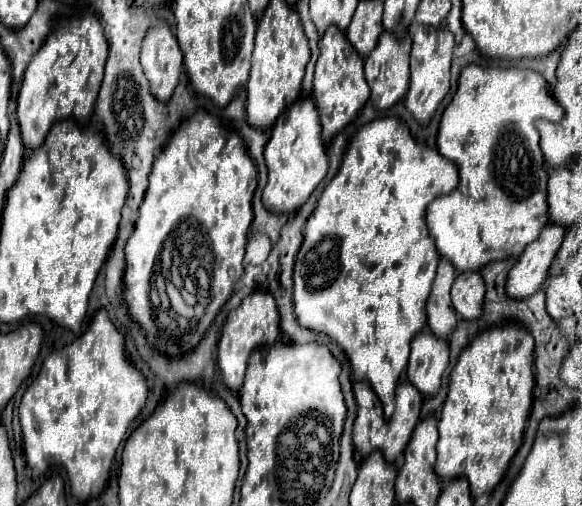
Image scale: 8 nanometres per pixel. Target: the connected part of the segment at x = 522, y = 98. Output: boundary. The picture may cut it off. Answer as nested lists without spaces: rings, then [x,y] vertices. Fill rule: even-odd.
[[[469,64],[461,70],[453,102],[445,108],[437,132],[437,150],[441,156],[459,166],[461,182],[457,190],[435,198],[427,206],[427,228],[435,240],[437,252],[439,256],[451,260],[457,272],[479,270],[495,260],[517,260],[523,248],[531,244],[549,222],[547,172],[545,156],[539,148],[539,132],[535,128],[537,120],[563,120],[563,108],[555,102],[539,72],[525,68],[481,68],[477,64]],[[491,110],[499,114],[497,126],[495,130],[485,130],[483,116]]]

